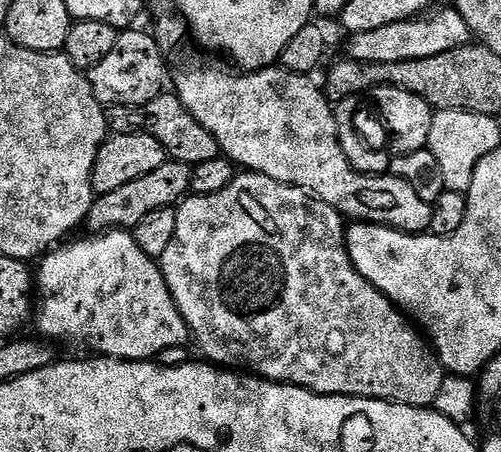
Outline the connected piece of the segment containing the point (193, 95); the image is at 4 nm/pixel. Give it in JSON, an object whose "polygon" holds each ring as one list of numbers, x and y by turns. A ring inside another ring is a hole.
{"polygon":[[188,66,185,70,177,72,176,87,174,87,176,97,182,100,182,104,190,112,190,116,194,116,194,120,198,120,198,124,202,124,206,128,206,132,210,132,210,136,214,136,214,140,218,140,220,153,223,157,235,162,237,167,243,168,245,171,254,174,265,174,287,186,297,186,298,188,307,190,308,193,313,194,316,198,321,198,323,202,330,204,330,208,337,210,345,219,358,222,374,222,378,226,391,226,392,229,403,230,406,234,422,234,431,227,432,203,421,200,415,194,414,188,410,188,410,184,406,184,406,180,394,178,391,173,360,174,350,165,346,160,346,152,342,152,340,141,336,135,336,115,334,113,333,103,329,101,323,89,317,83,316,86,312,83,313,79,309,75,295,74,283,68,269,68,251,72,237,72,235,69,232,70,207,70,204,66]]}

